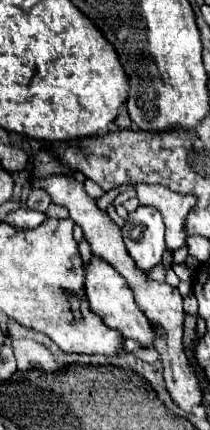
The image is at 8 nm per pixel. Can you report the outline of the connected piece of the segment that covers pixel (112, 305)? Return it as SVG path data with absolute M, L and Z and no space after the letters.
M92 256L90 264L84 266L84 268L86 268L86 272L84 272L84 278L86 278L84 284L86 284L86 296L88 296L88 302L90 302L90 310L96 312L106 326L118 330L122 334L122 338L138 340L142 348L154 346L154 340L156 340L154 326L146 318L146 314L138 308L138 304L134 300L134 292L128 286L128 282L112 266L108 266L98 256Z

